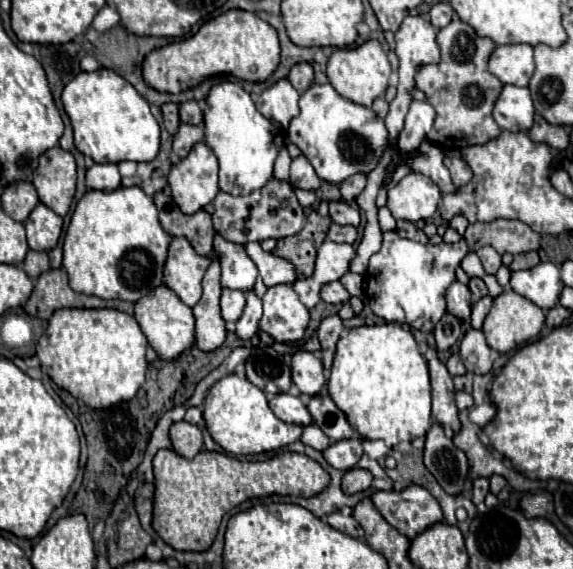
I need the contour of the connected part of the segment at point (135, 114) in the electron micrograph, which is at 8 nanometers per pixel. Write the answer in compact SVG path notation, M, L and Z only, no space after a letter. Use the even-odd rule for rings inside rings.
M101 68L97 72L81 72L65 86L61 100L63 100L63 108L67 116L71 118L71 126L75 132L75 146L81 154L91 156L95 162L113 162L113 164L123 162L123 160L151 162L157 158L159 148L161 148L159 124L149 112L149 104L117 72L107 70L107 68Z

